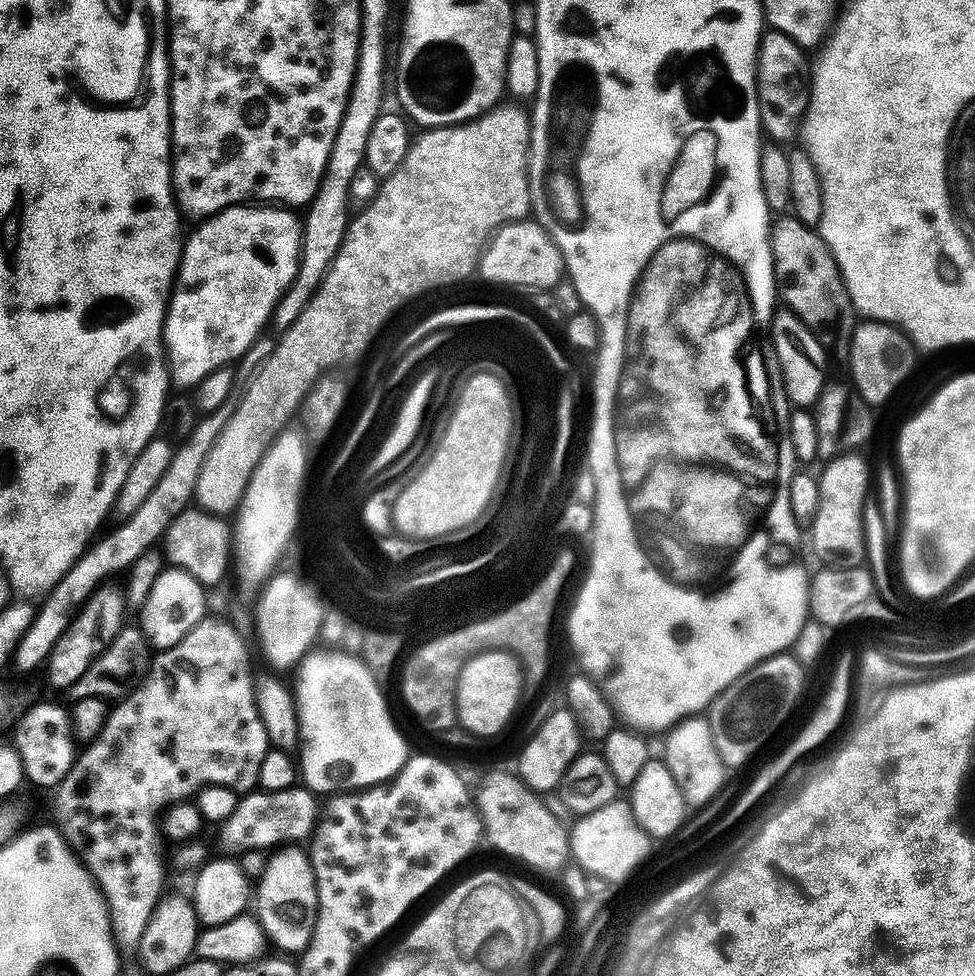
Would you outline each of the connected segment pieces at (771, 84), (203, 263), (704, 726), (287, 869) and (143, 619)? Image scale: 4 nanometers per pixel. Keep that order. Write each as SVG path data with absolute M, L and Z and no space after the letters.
M765 31L764 41L760 43L760 70L758 73L758 87L760 89L760 102L762 122L767 139L776 146L788 146L788 143L799 137L800 125L804 122L804 113L808 110L808 99L812 97L810 83L810 60L807 60L805 49L799 48L786 34Z
M237 206L227 208L224 212L219 212L211 220L205 220L199 225L196 233L187 237L184 246L184 258L180 261L180 270L176 278L176 287L168 302L168 317L164 323L164 351L168 361L168 375L171 383L180 388L195 390L199 388L201 382L210 374L214 374L220 368L227 368L243 360L244 355L256 345L257 340L265 335L269 327L276 307L280 300L290 290L294 278L300 269L300 248L304 244L304 230L302 220L295 211L285 210L280 206Z
M704 718L684 720L667 733L664 744L662 762L674 774L674 782L678 782L678 790L682 790L682 798L686 798L689 809L704 808L724 788L730 776L730 770L722 762L718 754L718 746L714 746L714 730L711 723Z
M284 846L273 851L268 857L266 874L258 881L259 925L272 939L273 946L292 958L299 957L310 946L316 929L316 911L320 909L312 857L302 849Z
M168 566L161 571L154 582L154 590L150 590L150 598L146 598L144 607L138 612L138 627L153 649L165 652L178 646L178 642L182 642L182 638L186 638L186 634L190 634L190 630L209 615L210 596L204 592L207 592L205 585L198 583L183 568Z

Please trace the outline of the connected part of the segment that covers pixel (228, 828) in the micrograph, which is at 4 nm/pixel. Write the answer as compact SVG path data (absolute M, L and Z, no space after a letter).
M303 786L284 791L256 790L247 793L237 803L234 814L219 827L219 853L228 858L240 858L248 852L267 851L283 844L309 841L322 816L322 806L317 800L317 795Z

